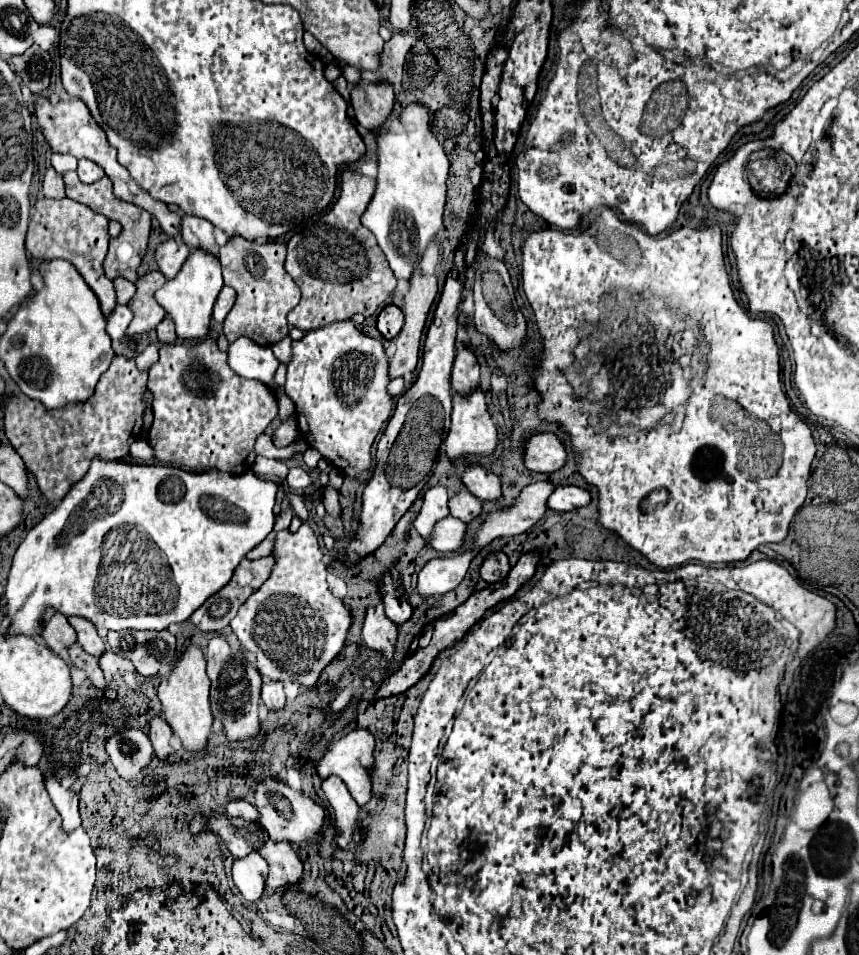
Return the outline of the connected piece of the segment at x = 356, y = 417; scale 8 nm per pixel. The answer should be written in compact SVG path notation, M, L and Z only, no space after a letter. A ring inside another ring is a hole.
M352 320L334 322L330 326L308 332L302 340L292 342L292 358L286 364L288 378L284 392L296 406L296 420L302 440L314 450L318 450L326 460L330 460L346 476L356 478L360 472L370 468L370 448L382 428L382 424L392 414L392 396L388 396L388 360L380 340L364 336L356 330Z

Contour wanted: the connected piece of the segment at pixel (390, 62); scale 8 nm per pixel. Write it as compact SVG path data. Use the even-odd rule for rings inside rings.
M394 32L392 38L384 44L384 50L380 54L380 68L370 72L370 70L360 70L364 82L374 82L376 78L388 78L394 86L402 82L402 70L406 64L406 54L414 44L414 32Z

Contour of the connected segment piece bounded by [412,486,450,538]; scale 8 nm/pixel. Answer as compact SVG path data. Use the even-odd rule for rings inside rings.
M434 486L428 488L424 494L424 502L420 512L416 514L412 526L418 530L418 534L422 538L428 538L428 530L432 530L432 526L444 518L444 514L450 514L448 510L448 492L444 486Z

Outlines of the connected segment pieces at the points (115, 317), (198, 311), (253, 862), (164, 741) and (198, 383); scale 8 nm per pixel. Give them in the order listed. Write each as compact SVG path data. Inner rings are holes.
M116 306L116 310L110 312L110 316L106 316L106 332L112 338L112 346L116 354L126 354L128 358L134 358L136 352L130 352L128 348L136 348L136 342L130 338L126 344L122 344L130 320L132 320L132 312L126 306Z
M202 248L190 250L190 256L186 258L184 266L180 272L172 278L166 280L166 284L154 294L156 302L166 310L166 314L174 320L176 324L176 334L180 338L204 338L208 334L210 318L212 318L212 306L222 290L222 272L220 272L220 262L216 254L208 254Z
M250 852L244 858L236 858L232 864L232 880L238 892L248 900L256 902L262 896L264 882L266 882L268 864L258 852Z
M154 716L150 720L150 740L152 740L152 746L154 746L154 752L158 758L168 758L174 748L170 746L170 738L172 738L172 730L168 726L168 722L162 718L162 716Z
M206 336L200 342L178 342L164 344L160 358L150 368L148 390L152 394L154 422L148 432L148 444L154 450L154 458L160 464L178 466L192 472L222 470L230 474L244 474L254 466L254 442L278 416L274 394L258 380L246 380L232 372L226 362L226 352L220 352L216 340Z

